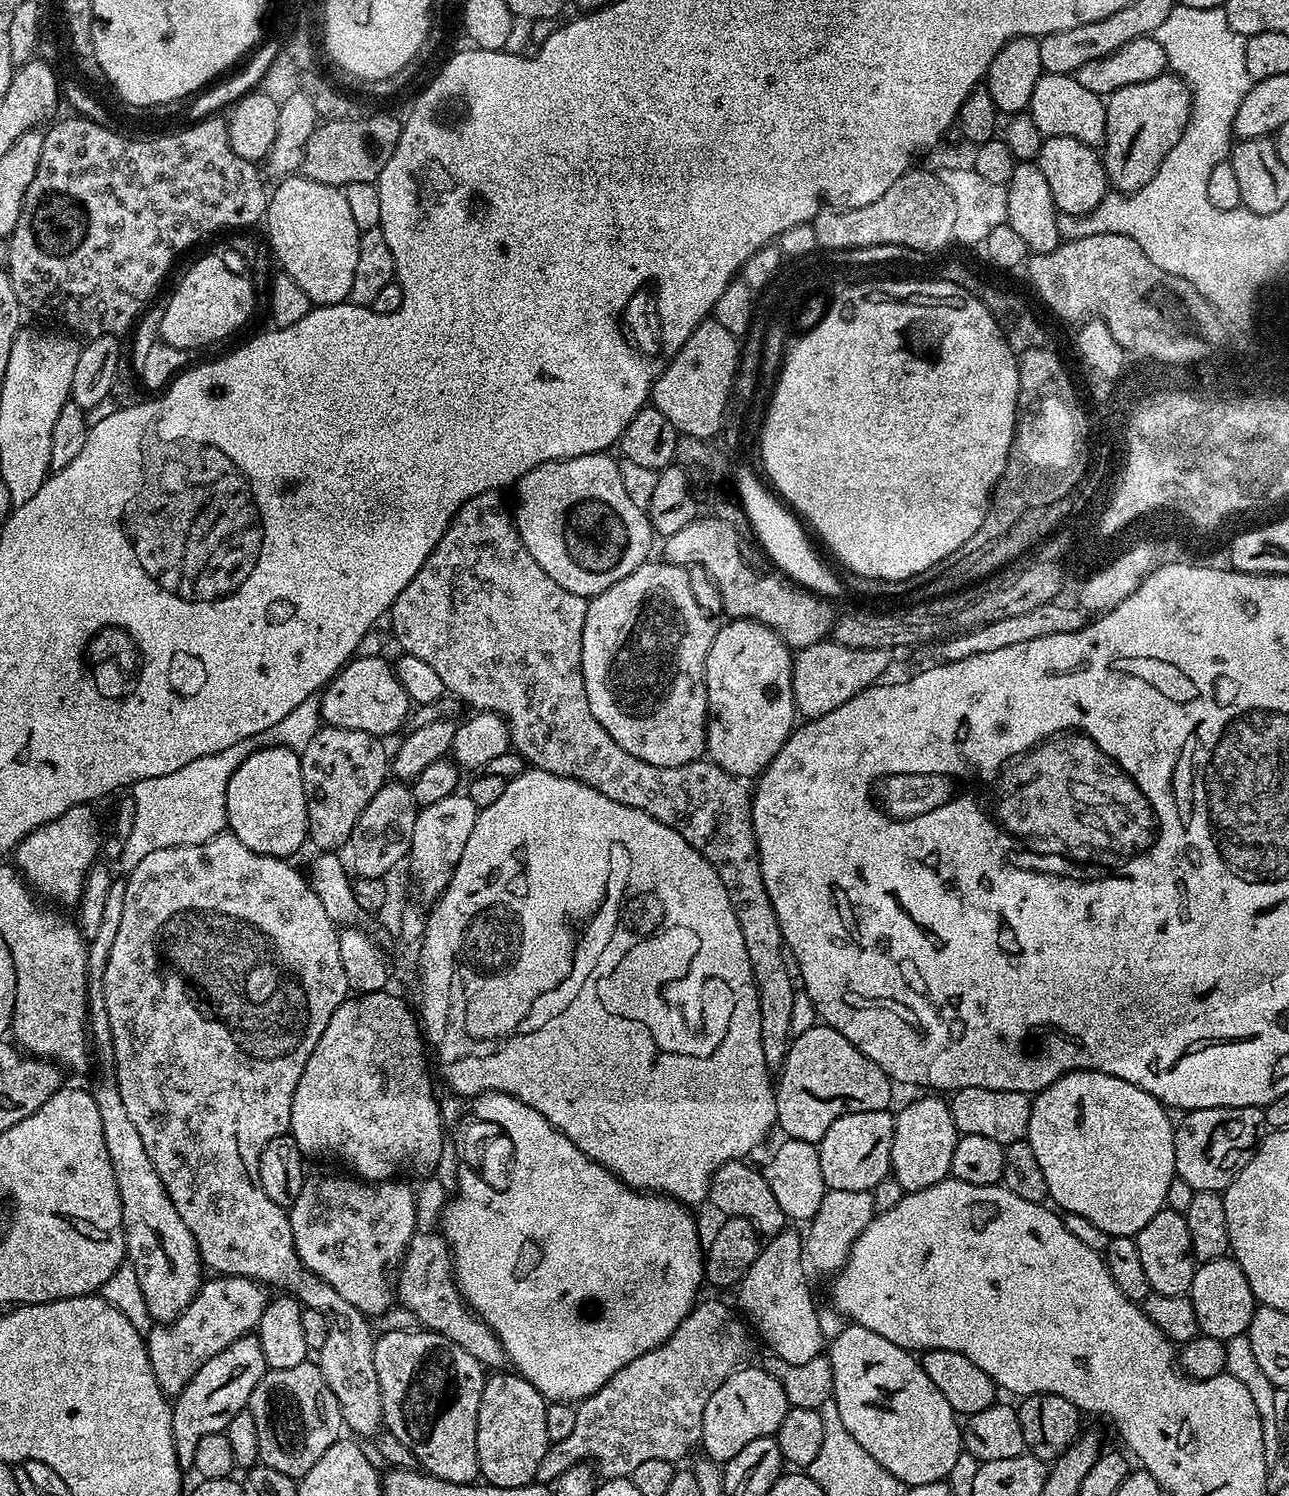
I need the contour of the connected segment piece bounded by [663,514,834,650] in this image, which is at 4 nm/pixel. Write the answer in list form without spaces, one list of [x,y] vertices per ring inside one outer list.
[[[711,514],[701,515],[699,518],[691,520],[678,534],[670,534],[663,541],[663,559],[669,564],[682,564],[704,568],[704,572],[716,583],[716,588],[720,591],[720,600],[724,603],[725,617],[733,620],[757,620],[768,628],[772,628],[786,641],[789,648],[799,650],[806,646],[814,646],[819,640],[829,639],[834,623],[832,608],[827,599],[817,596],[814,592],[809,592],[806,588],[792,583],[767,556],[761,554],[754,547],[751,539],[743,540],[740,532],[735,527],[735,523],[727,520],[719,520]]]

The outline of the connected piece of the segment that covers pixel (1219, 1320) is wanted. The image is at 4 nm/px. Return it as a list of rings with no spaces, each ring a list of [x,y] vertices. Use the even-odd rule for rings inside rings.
[[[1231,1258],[1200,1264],[1192,1279],[1190,1295],[1201,1333],[1225,1342],[1247,1333],[1258,1307],[1257,1298],[1250,1290],[1250,1282],[1246,1282],[1246,1274],[1242,1274],[1242,1266]]]

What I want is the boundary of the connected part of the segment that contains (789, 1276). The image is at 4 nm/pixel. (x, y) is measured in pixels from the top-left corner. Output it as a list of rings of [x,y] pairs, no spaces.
[[[785,1230],[761,1247],[758,1258],[754,1258],[750,1270],[746,1270],[738,1285],[747,1323],[754,1332],[756,1327],[757,1334],[772,1347],[775,1356],[791,1364],[810,1362],[812,1356],[825,1351],[824,1340],[820,1337],[820,1316],[816,1313],[812,1288],[804,1277],[803,1268],[806,1268],[806,1257],[801,1233],[799,1236]]]

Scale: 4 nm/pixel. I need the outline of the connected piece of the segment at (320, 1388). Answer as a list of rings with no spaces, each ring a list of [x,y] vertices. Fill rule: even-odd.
[[[316,1362],[289,1366],[286,1370],[269,1368],[262,1382],[254,1386],[248,1408],[258,1425],[259,1463],[278,1470],[278,1474],[293,1478],[304,1476],[342,1436],[344,1419],[338,1398],[334,1398],[334,1390],[326,1386],[326,1378]]]

